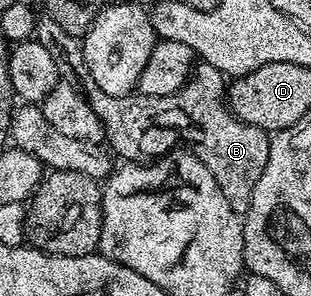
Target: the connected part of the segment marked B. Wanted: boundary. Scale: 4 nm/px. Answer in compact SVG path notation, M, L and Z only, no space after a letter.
M203 62L197 63L194 74L188 83L180 89L182 100L186 104L186 112L206 126L206 136L208 136L208 160L203 163L206 170L213 174L215 182L218 184L226 200L230 202L230 208L237 214L247 212L250 198L253 196L254 186L257 185L258 178L261 177L266 168L266 161L270 158L270 136L269 133L262 131L258 126L250 126L242 122L235 116L231 108L228 107L226 99L226 77L223 72L219 72L214 66Z

